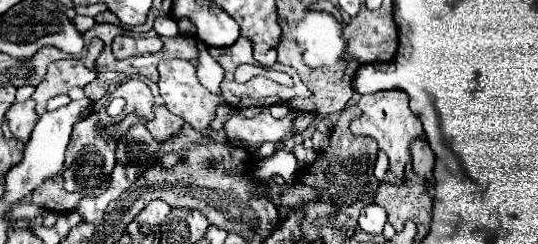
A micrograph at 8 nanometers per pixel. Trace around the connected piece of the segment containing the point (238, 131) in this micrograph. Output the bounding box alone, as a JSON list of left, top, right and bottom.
[224,110,302,148]

